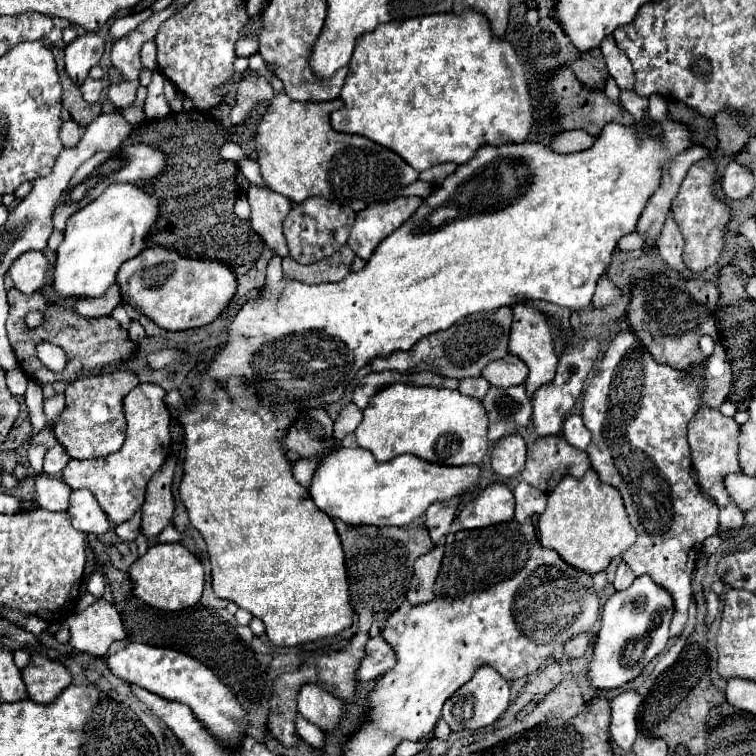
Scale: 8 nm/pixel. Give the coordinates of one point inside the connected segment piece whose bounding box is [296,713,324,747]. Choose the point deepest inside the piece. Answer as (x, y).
(308, 731)

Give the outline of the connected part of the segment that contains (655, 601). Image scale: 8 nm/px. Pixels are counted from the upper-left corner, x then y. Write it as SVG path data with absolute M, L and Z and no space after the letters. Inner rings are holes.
M640 575L628 589L616 591L602 609L602 627L596 635L594 655L588 663L590 685L594 689L618 689L636 679L644 665L666 649L672 613L674 603L670 593L648 579L648 575Z

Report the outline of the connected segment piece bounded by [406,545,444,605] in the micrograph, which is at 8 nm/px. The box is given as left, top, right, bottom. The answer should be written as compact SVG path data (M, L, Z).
M436 545L430 553L422 555L416 563L414 563L414 577L408 589L408 601L412 605L420 605L420 603L428 603L434 593L434 581L442 563L442 555L444 555L444 547Z

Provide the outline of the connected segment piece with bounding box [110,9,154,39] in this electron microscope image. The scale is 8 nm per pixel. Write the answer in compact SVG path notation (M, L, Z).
M146 9L146 11L140 11L140 13L134 13L134 15L126 15L126 17L120 17L120 19L116 19L114 21L114 25L112 25L112 29L110 29L110 33L112 33L112 37L114 39L120 39L120 37L124 37L126 33L130 33L130 31L134 31L144 19L148 19L150 15L154 15L150 9Z

